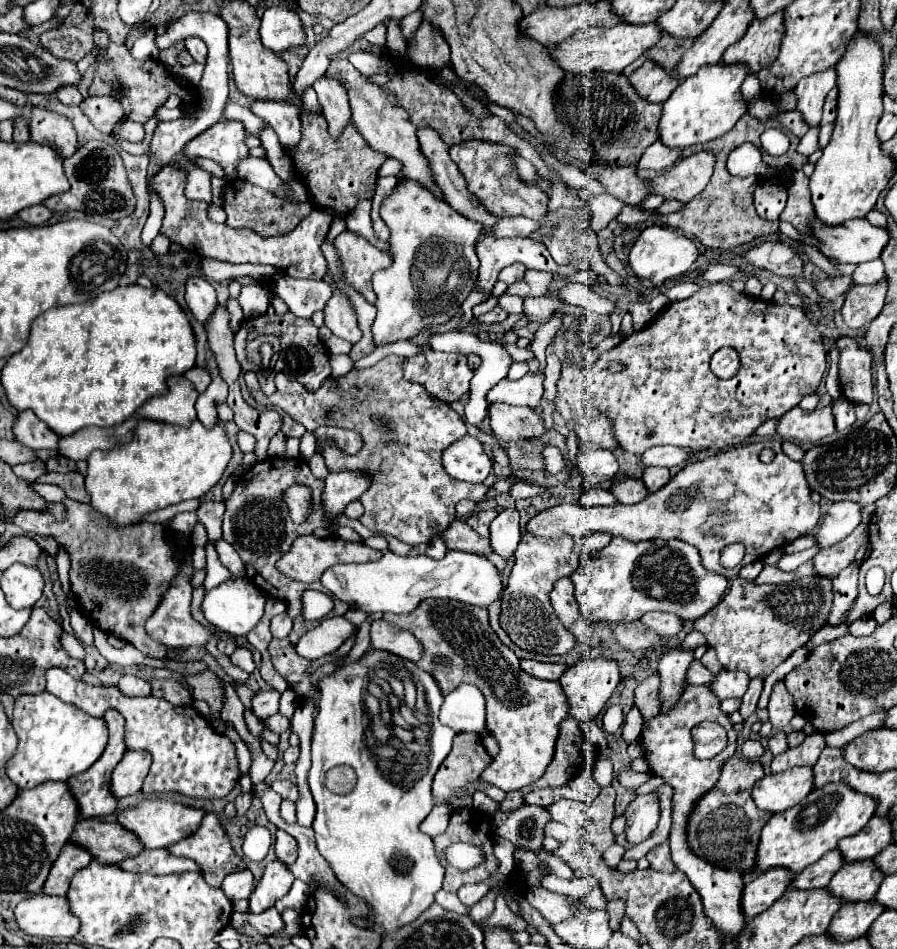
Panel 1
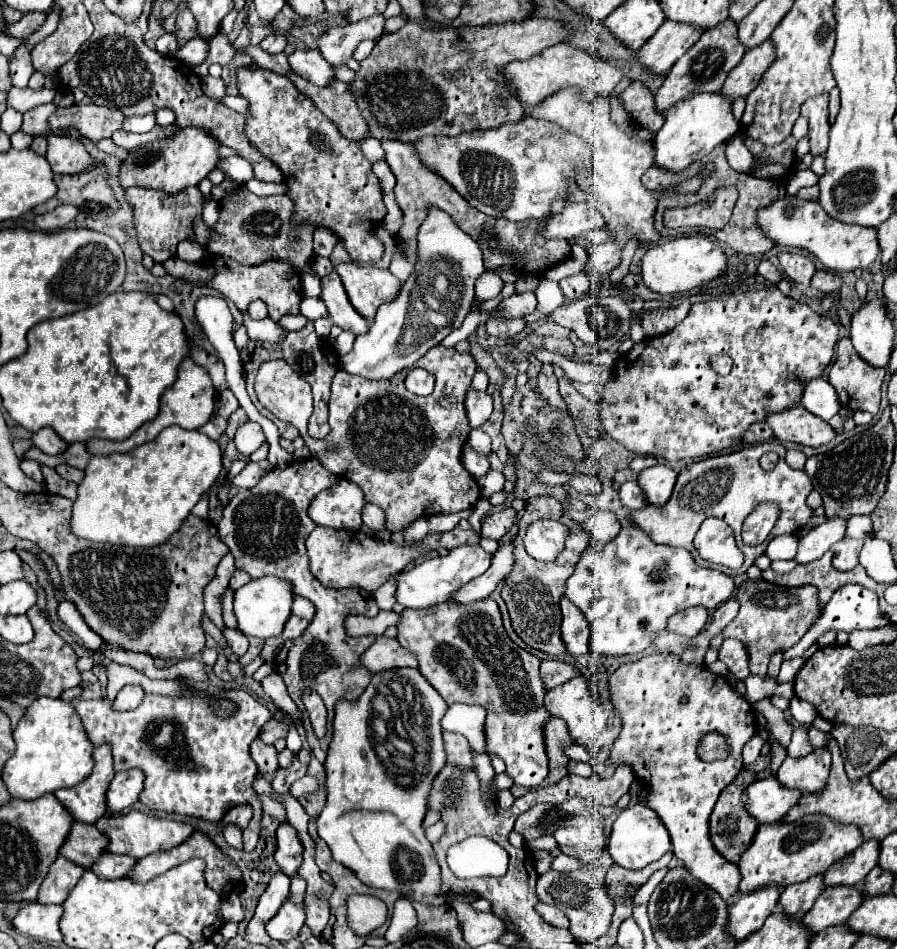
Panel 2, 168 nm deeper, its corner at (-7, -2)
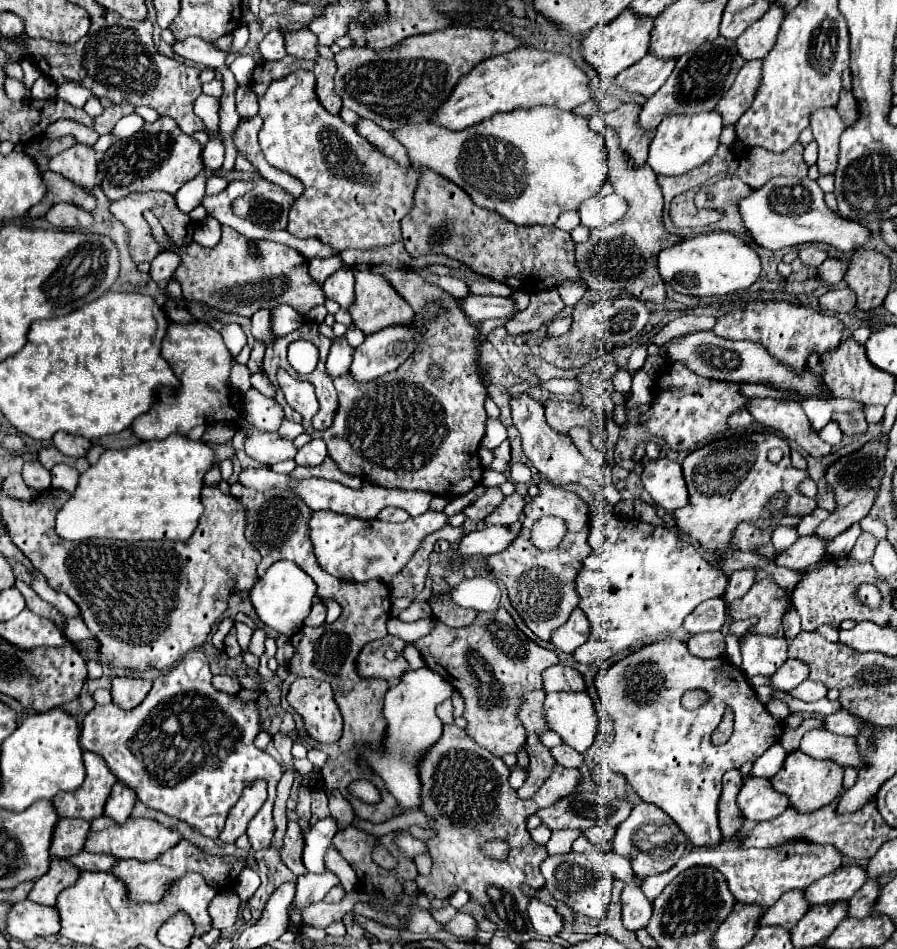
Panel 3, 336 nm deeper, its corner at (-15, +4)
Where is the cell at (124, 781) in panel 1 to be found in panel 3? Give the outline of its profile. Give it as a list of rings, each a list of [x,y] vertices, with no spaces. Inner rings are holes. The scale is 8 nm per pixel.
[[[116,781],[112,787],[112,793],[106,801],[104,815],[114,819],[116,823],[124,823],[130,817],[134,803],[136,803],[136,793],[132,789],[128,789],[122,781]]]

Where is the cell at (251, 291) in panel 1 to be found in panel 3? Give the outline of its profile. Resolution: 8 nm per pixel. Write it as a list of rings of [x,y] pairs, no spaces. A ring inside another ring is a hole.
[[[260,309],[252,315],[252,335],[256,341],[262,341],[266,347],[276,341],[276,335],[270,325],[270,313],[266,309]]]

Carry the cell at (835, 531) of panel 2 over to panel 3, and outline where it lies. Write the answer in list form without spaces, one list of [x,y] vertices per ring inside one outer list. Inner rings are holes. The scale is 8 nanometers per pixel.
[[[810,535],[810,537],[800,537],[788,551],[776,557],[774,563],[786,569],[804,571],[806,567],[816,565],[824,555],[826,555],[826,541],[816,535]]]

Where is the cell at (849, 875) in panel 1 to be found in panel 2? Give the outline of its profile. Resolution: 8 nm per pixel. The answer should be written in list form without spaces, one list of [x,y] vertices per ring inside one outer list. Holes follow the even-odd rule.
[[[832,887],[832,891],[824,891],[814,907],[802,917],[804,925],[808,925],[814,933],[830,927],[830,925],[842,925],[856,907],[864,901],[864,891],[860,887]]]

